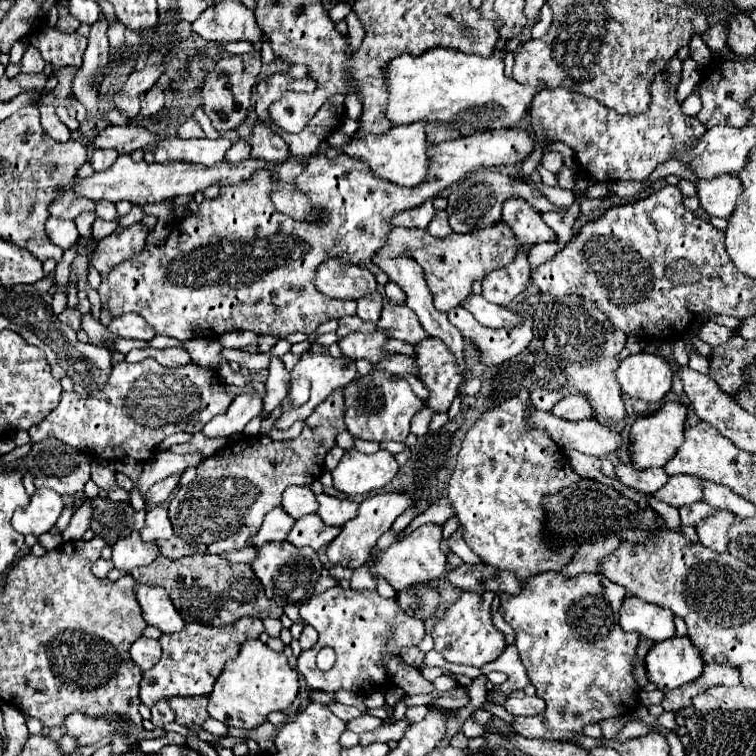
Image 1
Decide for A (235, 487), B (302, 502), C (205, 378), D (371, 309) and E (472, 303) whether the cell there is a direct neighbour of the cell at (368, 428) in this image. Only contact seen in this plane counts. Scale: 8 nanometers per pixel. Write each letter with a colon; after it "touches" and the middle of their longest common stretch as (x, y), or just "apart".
A: touches (344, 409)
B: apart
C: apart
D: apart
E: apart

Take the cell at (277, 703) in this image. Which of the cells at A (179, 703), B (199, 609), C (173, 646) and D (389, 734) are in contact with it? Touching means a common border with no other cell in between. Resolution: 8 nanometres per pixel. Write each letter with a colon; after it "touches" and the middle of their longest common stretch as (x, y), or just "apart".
A: touches (207, 706)
B: apart
C: touches (229, 660)
D: apart

